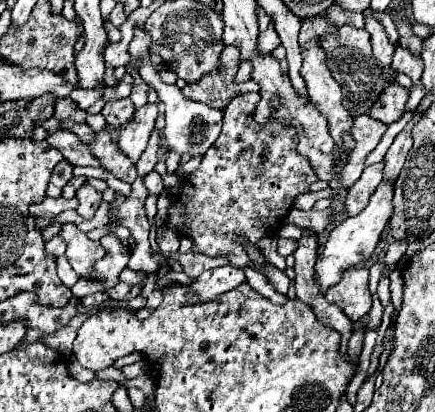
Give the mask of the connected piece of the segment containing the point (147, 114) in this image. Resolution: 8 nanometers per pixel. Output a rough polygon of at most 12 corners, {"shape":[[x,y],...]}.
{"shape":[[147,102],[125,124],[117,146],[133,162],[143,154],[157,120]]}

